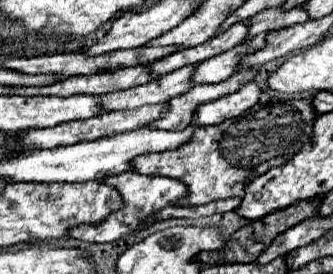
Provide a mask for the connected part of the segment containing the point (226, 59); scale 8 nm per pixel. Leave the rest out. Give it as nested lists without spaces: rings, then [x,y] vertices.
[[[254,36],[254,40],[244,40],[236,48],[226,50],[210,60],[204,60],[202,64],[198,64],[198,68],[194,72],[194,82],[196,84],[214,84],[214,82],[222,82],[222,80],[230,78],[236,72],[236,68],[240,66],[244,56],[248,56],[250,52],[256,52],[258,48],[264,48],[264,46],[266,46],[266,36]]]

